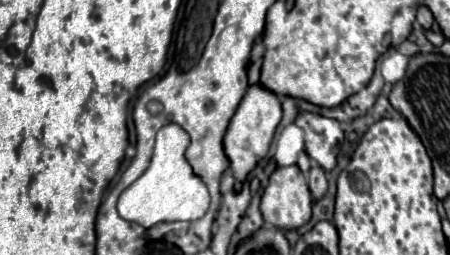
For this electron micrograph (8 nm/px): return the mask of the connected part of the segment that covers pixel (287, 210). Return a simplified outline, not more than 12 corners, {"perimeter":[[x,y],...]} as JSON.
{"perimeter":[[298,165],[276,169],[260,211],[276,229],[310,221],[312,197]]}

